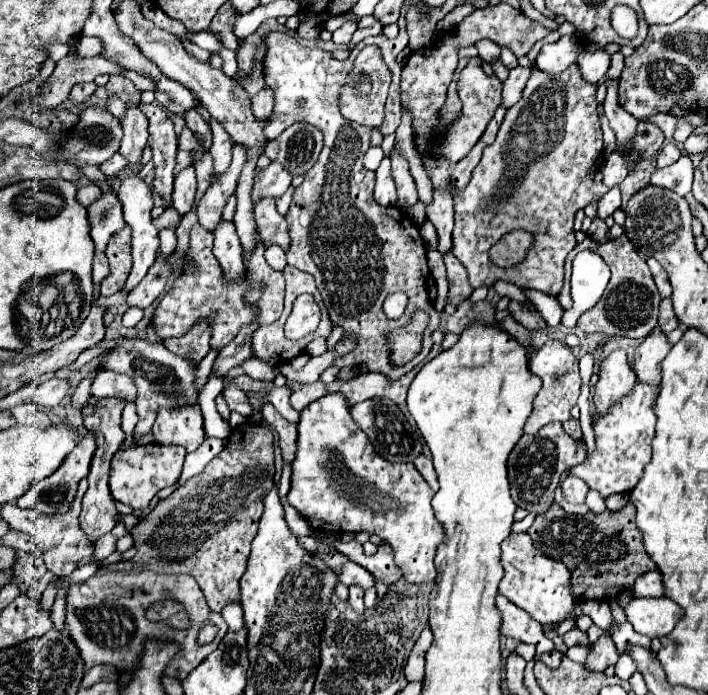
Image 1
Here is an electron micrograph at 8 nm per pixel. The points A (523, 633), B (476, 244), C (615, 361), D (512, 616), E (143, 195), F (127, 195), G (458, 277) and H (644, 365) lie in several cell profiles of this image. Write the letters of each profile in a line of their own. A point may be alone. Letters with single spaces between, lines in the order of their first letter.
A D
B
C
E F
G
H

